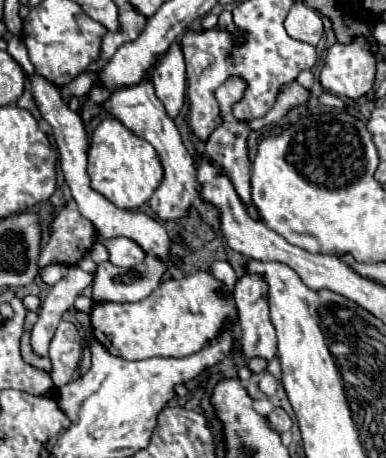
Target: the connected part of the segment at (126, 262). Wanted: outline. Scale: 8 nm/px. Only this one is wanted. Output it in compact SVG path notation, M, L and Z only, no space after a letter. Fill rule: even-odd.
M96 234L96 240L106 246L110 262L114 266L130 268L130 266L140 264L146 258L144 250L130 238L122 238L122 236L118 236L118 238L102 238L100 234Z

